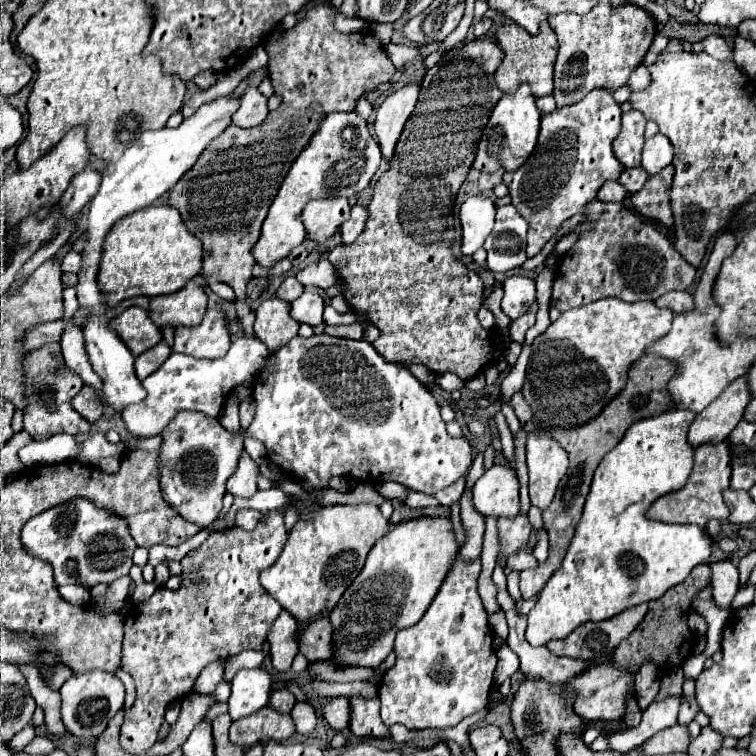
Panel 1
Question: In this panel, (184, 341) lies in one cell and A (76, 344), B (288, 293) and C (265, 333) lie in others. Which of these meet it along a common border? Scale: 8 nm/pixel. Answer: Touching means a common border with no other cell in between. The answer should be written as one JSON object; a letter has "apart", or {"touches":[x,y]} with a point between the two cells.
{"A":"apart","B":"apart","C":"apart"}

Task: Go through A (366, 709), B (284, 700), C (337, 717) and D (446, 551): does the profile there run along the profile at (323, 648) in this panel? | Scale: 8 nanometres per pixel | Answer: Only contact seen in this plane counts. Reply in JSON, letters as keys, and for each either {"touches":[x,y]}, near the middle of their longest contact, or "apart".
{"A":"apart","B":"apart","C":"apart","D":{"touches":[332,635]}}

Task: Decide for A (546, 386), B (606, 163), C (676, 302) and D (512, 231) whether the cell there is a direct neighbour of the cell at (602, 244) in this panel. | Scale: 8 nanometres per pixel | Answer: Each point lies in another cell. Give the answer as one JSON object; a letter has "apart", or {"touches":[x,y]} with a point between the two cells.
{"A":{"touches":[604,298]},"B":{"touches":[588,204]},"C":{"touches":[670,291]},"D":"apart"}

